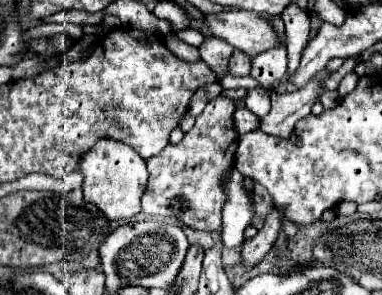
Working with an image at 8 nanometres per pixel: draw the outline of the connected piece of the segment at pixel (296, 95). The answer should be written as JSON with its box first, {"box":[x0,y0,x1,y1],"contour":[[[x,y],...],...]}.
{"box":[259,69,329,139],"contour":[[[323,69],[309,87],[303,87],[290,93],[279,94],[269,91],[271,110],[265,117],[259,119],[259,131],[267,135],[275,135],[279,139],[287,139],[291,135],[291,129],[295,125],[295,119],[303,119],[311,113],[313,103],[319,99],[321,89],[319,81],[327,77],[329,73]]]}

